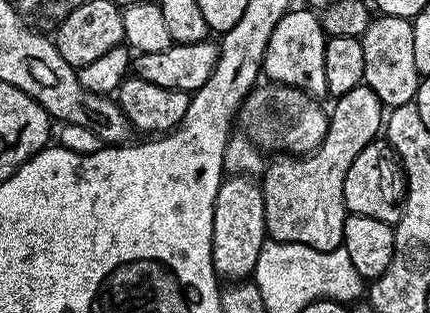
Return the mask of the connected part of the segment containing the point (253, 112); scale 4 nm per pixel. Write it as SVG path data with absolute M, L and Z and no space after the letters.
M265 82L252 88L244 102L240 104L238 118L243 134L247 135L265 153L287 153L303 157L315 151L326 137L327 110L319 107L317 100L307 91L298 87L287 87L284 83Z

